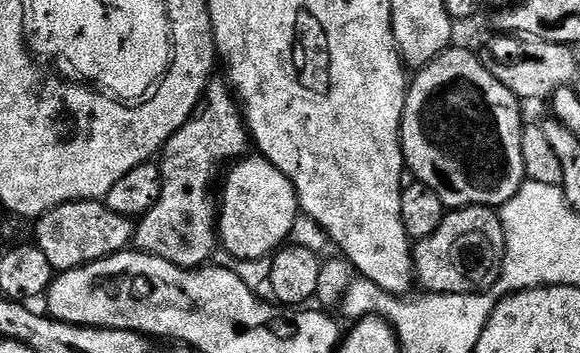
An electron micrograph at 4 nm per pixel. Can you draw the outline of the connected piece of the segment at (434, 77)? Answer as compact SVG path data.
M457 47L445 49L435 61L428 63L413 74L406 90L406 106L402 116L402 158L406 160L409 176L411 173L414 176L411 178L419 185L432 187L432 191L436 191L436 195L440 195L440 199L450 211L467 209L473 205L485 205L487 207L506 205L508 199L512 199L512 195L516 195L516 191L520 191L522 182L526 180L524 155L520 155L520 139L524 128L522 108L524 105L519 97L512 91L508 91L508 87L504 87L504 83L500 83L500 79L496 79L492 75L492 71L488 71L488 67L484 67L481 56L477 52L469 53L468 50L457 49Z

